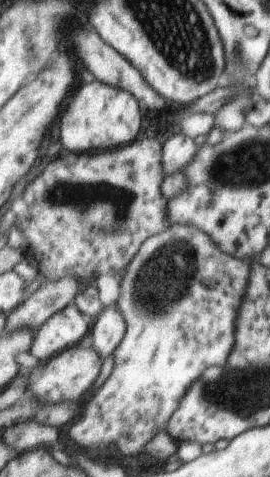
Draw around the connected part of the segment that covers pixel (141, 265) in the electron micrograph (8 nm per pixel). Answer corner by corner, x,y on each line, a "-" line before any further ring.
174,224
169,229
162,233
155,234
150,237
139,249
137,256
129,262
126,271
123,275
123,281
120,284
121,291
119,299
116,301
123,318
127,324
125,336
123,340
116,346
115,352
115,366
111,376
94,392
88,395
83,401
83,414
76,419
75,426
71,426
71,430
67,430
69,438
89,450
93,456
109,456
111,452
117,452
119,456
139,456
143,452
146,444
162,429
165,429
165,424
170,422
170,418
174,412
182,404
183,398
187,395
187,390
193,385
198,378
203,377
207,369
211,367
223,367
227,365
230,354
234,350
234,345
237,344
237,330
235,330
235,318
238,318
239,306
243,302
243,296
246,294
246,288
250,282
250,273
253,272
251,266
252,260
249,258
236,259
231,258
230,254
221,252
214,239
206,233
206,231
199,230
196,226
181,226
181,224

